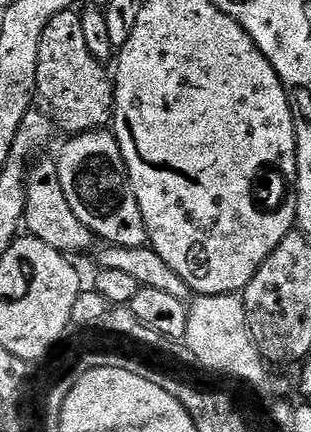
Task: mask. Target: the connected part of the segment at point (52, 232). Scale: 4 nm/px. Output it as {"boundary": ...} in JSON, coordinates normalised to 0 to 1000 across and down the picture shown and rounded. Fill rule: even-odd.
{"boundary":[[[135,363],[100,384],[84,417],[84,505],[77,525],[93,542],[113,544],[141,567],[167,567],[167,576],[199,583],[215,595],[241,595],[260,581],[305,579],[309,549],[232,493],[232,475],[219,475],[219,456],[206,456],[206,438],[193,428],[186,380],[170,366]]]}

